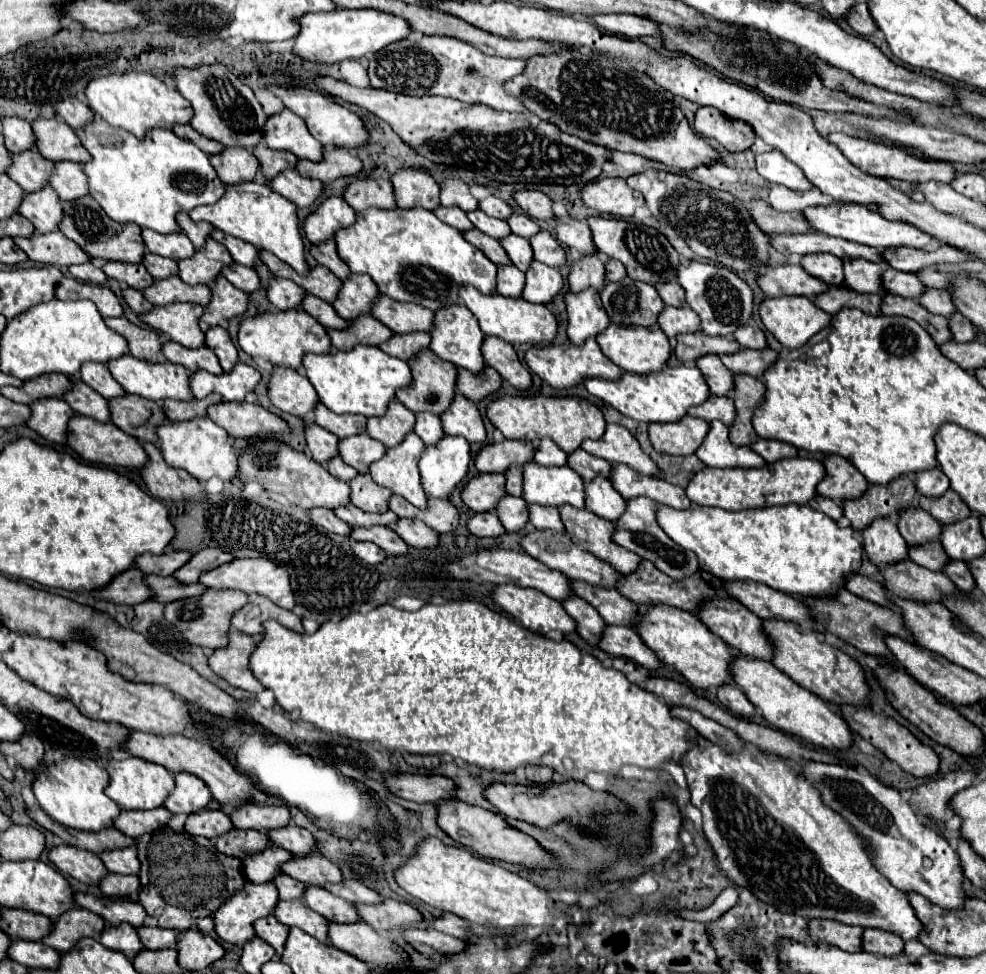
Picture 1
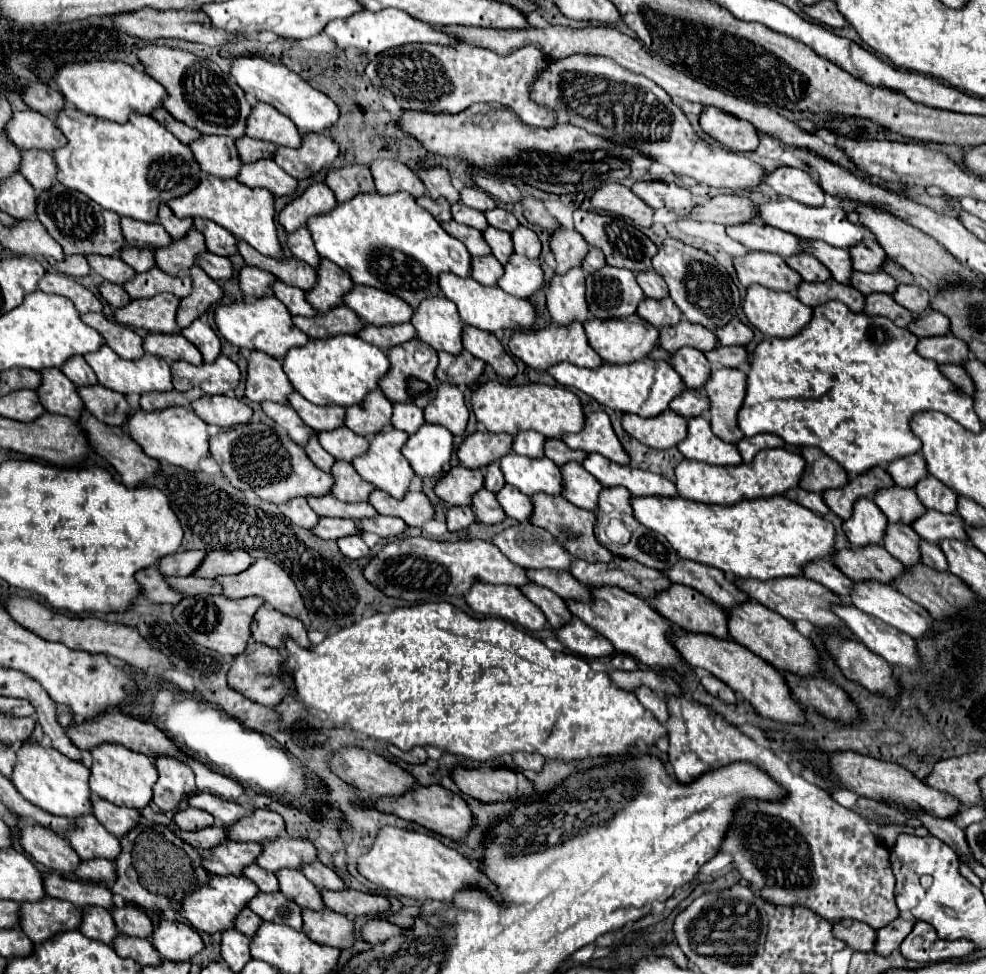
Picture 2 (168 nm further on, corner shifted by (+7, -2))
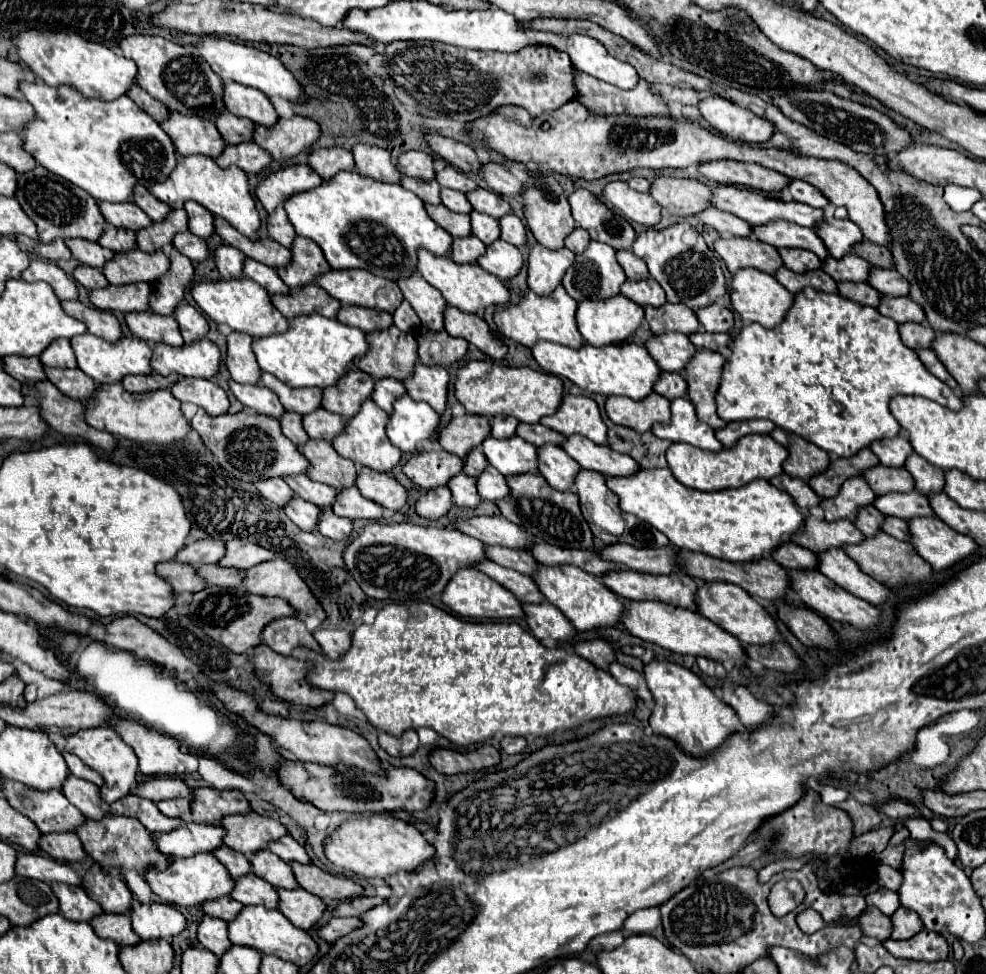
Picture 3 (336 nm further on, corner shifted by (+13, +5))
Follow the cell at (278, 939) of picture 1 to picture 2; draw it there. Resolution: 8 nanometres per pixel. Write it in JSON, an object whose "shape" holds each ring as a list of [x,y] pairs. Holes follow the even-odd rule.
{"shape":[[[245,909],[245,911],[241,911],[241,913],[239,913],[237,923],[235,923],[235,929],[237,929],[237,931],[241,931],[243,935],[251,937],[253,933],[257,933],[257,927],[261,927],[261,921],[263,921],[263,919],[261,919],[259,915],[255,915],[253,911]]]}

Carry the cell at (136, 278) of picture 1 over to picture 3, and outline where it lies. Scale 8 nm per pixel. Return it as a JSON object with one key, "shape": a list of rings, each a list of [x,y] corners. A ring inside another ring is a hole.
{"shape":[[[71,238],[71,240],[65,240],[65,244],[71,250],[73,258],[77,258],[81,264],[87,264],[91,268],[103,268],[103,264],[107,260],[111,260],[111,256],[113,256],[113,252],[109,248],[103,248],[97,242]]]}

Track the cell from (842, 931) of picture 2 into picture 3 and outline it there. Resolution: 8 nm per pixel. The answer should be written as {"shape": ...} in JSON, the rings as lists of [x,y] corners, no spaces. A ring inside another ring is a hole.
{"shape":[[[869,906],[861,916],[859,916],[859,926],[863,928],[865,936],[875,936],[877,940],[887,940],[893,932],[893,922],[891,916],[885,916],[879,908]]]}

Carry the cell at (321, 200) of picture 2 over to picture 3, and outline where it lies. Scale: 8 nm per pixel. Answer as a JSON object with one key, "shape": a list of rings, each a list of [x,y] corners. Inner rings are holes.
{"shape":[[[289,164],[277,172],[267,174],[255,188],[255,196],[267,212],[273,212],[289,196],[315,188],[321,184],[321,178],[309,164]]]}

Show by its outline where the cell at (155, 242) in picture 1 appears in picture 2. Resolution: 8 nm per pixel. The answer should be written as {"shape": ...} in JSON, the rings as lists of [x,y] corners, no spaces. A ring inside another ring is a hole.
{"shape":[[[123,217],[121,229],[127,245],[133,245],[133,247],[155,249],[155,247],[169,247],[169,243],[173,243],[171,235],[159,223],[141,223],[141,221]]]}

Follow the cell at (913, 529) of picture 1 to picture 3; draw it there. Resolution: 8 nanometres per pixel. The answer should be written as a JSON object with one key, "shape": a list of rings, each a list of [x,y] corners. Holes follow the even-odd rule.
{"shape":[[[877,464],[875,468],[869,468],[863,478],[869,482],[871,490],[877,496],[887,492],[911,492],[915,488],[913,476],[907,472],[907,468],[887,468],[883,464]]]}

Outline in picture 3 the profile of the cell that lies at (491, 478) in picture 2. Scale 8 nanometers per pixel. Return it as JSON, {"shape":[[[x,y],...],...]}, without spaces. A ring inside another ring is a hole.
{"shape":[[[473,448],[463,460],[463,472],[467,476],[473,476],[473,478],[477,478],[485,466],[487,466],[487,458],[485,458],[481,448]]]}

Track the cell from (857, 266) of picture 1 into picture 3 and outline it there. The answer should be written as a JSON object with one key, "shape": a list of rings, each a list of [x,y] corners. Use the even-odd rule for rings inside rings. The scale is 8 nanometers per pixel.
{"shape":[[[775,220],[775,224],[763,224],[763,228],[753,228],[753,234],[757,240],[773,244],[775,248],[805,248],[815,252],[821,260],[829,256],[815,230],[791,224],[787,220]]]}

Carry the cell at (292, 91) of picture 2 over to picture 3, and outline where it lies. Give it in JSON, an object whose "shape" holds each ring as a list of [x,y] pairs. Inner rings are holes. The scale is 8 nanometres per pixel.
{"shape":[[[201,36],[195,42],[195,48],[199,52],[199,56],[203,56],[203,60],[207,60],[207,64],[213,68],[213,72],[217,76],[221,76],[221,80],[225,82],[239,82],[251,88],[261,90],[267,96],[281,96],[285,100],[305,100],[305,94],[299,86],[299,82],[293,78],[293,74],[279,64],[279,60],[267,52],[261,52],[253,46],[245,46],[239,42],[231,42],[229,38],[215,38],[215,36]]]}

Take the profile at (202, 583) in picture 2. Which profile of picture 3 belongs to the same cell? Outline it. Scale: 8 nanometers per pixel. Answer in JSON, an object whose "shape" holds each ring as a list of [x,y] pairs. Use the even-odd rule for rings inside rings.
{"shape":[[[203,564],[197,570],[213,586],[237,588],[243,582],[243,570],[239,570],[239,568],[223,568],[219,564]]]}

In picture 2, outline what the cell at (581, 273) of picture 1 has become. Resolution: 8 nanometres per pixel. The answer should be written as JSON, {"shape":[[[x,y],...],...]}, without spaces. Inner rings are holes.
{"shape":[[[557,229],[551,235],[551,251],[557,259],[557,275],[565,275],[573,267],[581,267],[585,255],[589,253],[589,245],[575,229]]]}

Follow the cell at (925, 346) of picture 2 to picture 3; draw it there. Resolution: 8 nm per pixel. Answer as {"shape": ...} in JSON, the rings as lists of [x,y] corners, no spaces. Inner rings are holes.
{"shape":[[[899,324],[899,334],[901,334],[901,340],[907,348],[929,348],[933,338],[935,338],[935,332],[927,326],[921,326],[921,324]]]}

